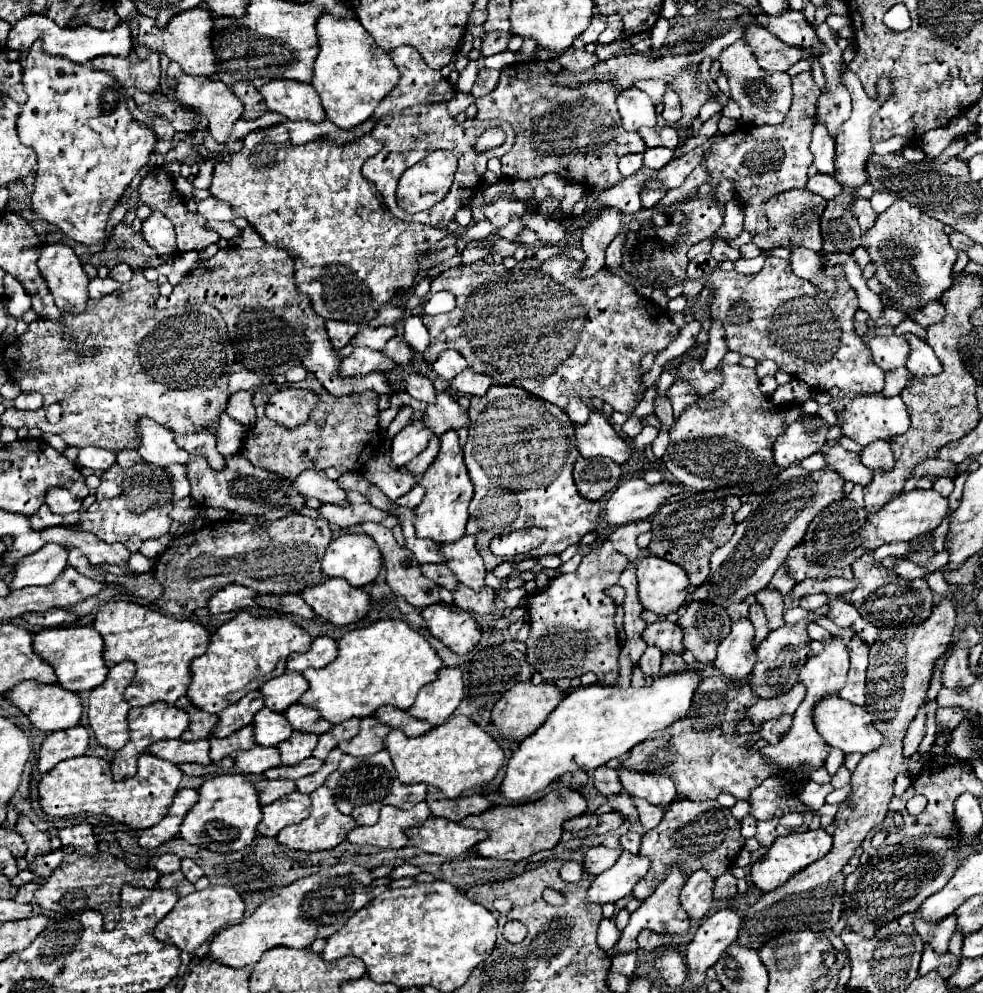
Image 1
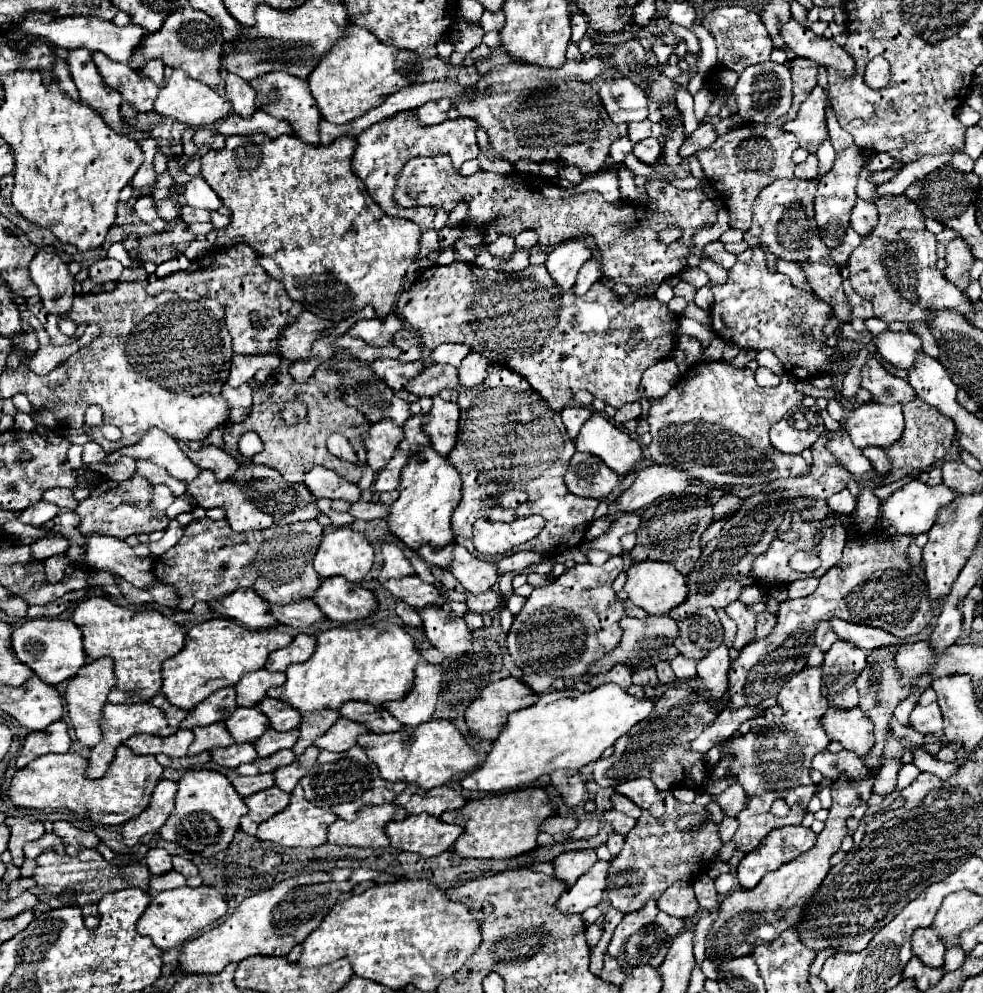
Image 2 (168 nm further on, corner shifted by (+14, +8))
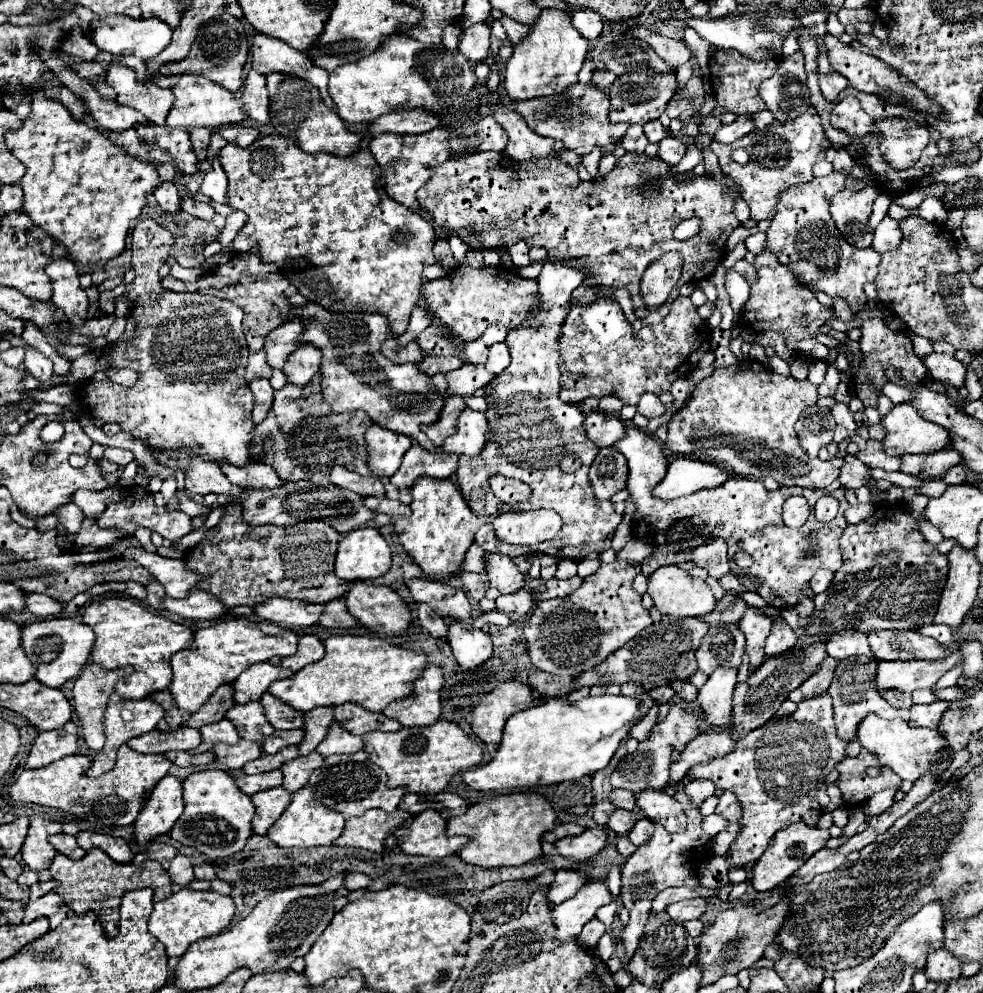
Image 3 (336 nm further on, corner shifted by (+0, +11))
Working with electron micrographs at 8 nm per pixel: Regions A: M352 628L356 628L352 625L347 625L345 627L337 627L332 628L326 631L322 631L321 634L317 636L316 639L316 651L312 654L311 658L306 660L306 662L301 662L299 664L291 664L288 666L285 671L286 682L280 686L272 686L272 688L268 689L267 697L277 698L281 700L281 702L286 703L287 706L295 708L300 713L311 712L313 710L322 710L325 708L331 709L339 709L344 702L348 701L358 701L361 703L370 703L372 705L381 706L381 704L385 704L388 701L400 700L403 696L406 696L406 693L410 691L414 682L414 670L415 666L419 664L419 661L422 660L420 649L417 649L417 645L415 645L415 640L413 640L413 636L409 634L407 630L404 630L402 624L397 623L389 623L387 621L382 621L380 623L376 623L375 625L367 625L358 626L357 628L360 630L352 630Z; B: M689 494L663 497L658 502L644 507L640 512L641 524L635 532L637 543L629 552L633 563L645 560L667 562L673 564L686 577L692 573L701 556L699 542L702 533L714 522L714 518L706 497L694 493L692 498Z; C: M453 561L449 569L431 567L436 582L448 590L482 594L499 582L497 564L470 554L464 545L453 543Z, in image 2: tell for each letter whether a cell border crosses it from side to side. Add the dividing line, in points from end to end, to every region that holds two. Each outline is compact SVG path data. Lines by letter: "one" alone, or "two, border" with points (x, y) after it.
A: one
B: one
C: two, border (449, 569), (457, 581), (467, 592)

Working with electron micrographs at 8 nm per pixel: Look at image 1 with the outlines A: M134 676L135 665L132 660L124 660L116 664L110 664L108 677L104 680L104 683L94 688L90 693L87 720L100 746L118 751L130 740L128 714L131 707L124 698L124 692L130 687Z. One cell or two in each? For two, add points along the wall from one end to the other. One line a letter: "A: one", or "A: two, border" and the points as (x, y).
A: one

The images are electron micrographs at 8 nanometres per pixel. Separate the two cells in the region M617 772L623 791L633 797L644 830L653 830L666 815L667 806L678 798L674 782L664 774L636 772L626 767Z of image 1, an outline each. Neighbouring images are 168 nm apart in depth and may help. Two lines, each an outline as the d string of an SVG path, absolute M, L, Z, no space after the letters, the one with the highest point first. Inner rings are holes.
M631 768L617 770L623 791L633 798L640 798L656 806L667 807L678 798L677 790L664 774L636 772Z
M633 798L634 806L639 814L639 821L644 826L644 830L650 831L658 826L666 815L667 807L656 806L640 798Z

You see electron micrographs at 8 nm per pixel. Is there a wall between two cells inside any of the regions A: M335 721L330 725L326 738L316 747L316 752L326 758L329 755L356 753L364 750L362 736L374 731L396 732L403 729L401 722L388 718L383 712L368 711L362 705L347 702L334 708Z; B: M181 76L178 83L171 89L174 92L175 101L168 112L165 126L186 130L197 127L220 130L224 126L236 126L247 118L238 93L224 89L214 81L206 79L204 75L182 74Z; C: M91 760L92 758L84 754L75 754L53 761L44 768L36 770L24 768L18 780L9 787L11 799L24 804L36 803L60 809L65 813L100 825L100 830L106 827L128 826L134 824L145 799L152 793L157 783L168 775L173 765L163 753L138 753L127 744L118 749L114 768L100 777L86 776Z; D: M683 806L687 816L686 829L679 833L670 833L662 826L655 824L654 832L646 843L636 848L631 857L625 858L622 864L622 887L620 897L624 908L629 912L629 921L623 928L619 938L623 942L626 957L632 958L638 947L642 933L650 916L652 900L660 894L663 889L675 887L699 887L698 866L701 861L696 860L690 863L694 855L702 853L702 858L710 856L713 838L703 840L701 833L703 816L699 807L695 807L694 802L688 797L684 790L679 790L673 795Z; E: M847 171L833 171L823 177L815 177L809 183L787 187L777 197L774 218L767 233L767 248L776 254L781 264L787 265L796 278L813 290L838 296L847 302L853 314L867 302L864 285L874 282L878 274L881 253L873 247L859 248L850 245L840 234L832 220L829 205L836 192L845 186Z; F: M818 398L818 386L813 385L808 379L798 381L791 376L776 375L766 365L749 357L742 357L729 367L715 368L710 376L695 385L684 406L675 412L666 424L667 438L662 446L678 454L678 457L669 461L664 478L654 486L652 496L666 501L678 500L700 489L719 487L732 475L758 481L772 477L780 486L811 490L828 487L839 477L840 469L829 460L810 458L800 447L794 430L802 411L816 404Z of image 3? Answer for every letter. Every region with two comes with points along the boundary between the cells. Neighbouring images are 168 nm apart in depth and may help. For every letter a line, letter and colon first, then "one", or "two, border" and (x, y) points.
A: two, border (335, 721), (339, 722), (348, 731), (361, 736)
B: one
C: one
D: one
E: one
F: two, border (678, 455), (719, 465), (732, 474)

